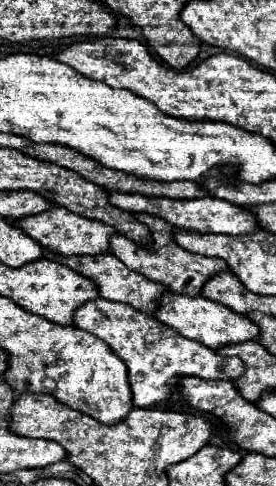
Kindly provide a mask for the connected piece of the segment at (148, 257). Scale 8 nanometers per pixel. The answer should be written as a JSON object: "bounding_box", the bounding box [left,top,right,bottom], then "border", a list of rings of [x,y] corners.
{"bounding_box":[112,213,228,297],"border":[[[138,213],[136,219],[150,229],[150,233],[152,233],[152,249],[144,249],[144,245],[136,245],[132,239],[126,239],[120,233],[112,235],[112,253],[128,269],[144,275],[146,279],[162,283],[170,291],[184,293],[184,295],[190,295],[190,297],[200,295],[200,289],[208,281],[208,277],[212,277],[218,271],[228,271],[228,265],[222,259],[204,257],[204,255],[196,255],[196,253],[190,253],[186,249],[180,249],[180,245],[176,245],[174,237],[172,237],[172,225],[168,225],[164,219],[152,217],[150,213]]]}

